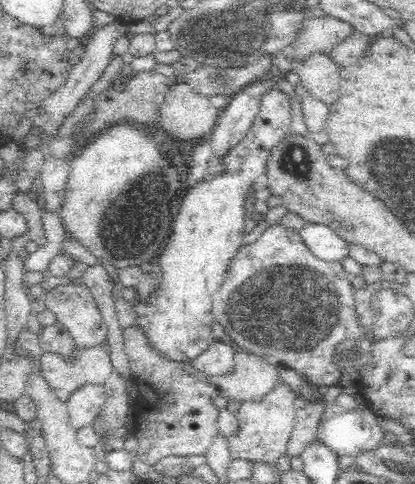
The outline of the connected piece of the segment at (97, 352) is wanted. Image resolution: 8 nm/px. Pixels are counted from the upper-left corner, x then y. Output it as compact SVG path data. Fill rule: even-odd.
M90 347L79 354L78 362L69 366L56 354L43 353L42 371L54 394L66 404L69 396L86 386L102 386L111 372L110 356L101 347Z

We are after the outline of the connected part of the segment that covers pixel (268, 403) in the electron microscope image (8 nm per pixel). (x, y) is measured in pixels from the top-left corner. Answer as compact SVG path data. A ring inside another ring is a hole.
M282 383L259 403L244 403L235 413L239 424L238 431L228 441L228 455L230 462L245 460L264 467L274 467L287 454L296 416L295 392Z

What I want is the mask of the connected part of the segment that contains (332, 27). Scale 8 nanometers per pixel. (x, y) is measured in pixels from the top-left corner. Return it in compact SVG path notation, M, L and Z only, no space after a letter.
M324 13L317 17L308 16L301 22L301 28L284 52L292 66L303 62L312 54L329 56L338 43L348 40L357 32L348 22Z

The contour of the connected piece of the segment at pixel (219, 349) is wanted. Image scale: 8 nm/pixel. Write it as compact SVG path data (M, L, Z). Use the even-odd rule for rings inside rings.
M215 340L196 362L194 368L210 377L221 377L236 370L236 348Z

